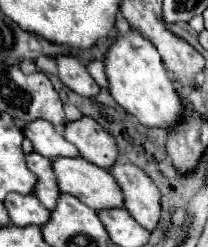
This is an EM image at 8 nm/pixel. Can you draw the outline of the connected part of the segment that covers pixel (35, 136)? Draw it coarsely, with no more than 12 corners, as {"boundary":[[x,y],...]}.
{"boundary":[[46,120],[28,122],[24,136],[50,160],[78,158],[74,144]]}

